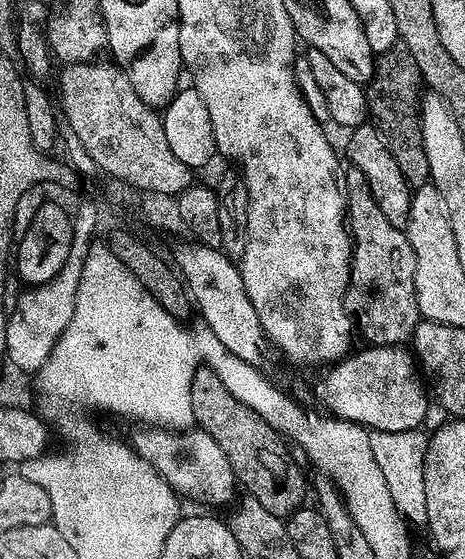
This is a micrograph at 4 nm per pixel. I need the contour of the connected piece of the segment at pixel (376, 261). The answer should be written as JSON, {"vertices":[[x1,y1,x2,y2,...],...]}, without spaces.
{"vertices":[[350,167,344,176,346,220,352,238,349,288,358,292,357,328,360,333,362,329,362,337,370,345,401,345,413,338,420,320,412,243,403,230,388,223,384,211,380,211,380,203,372,195,372,187,368,187,368,179,364,179,364,171]]}

